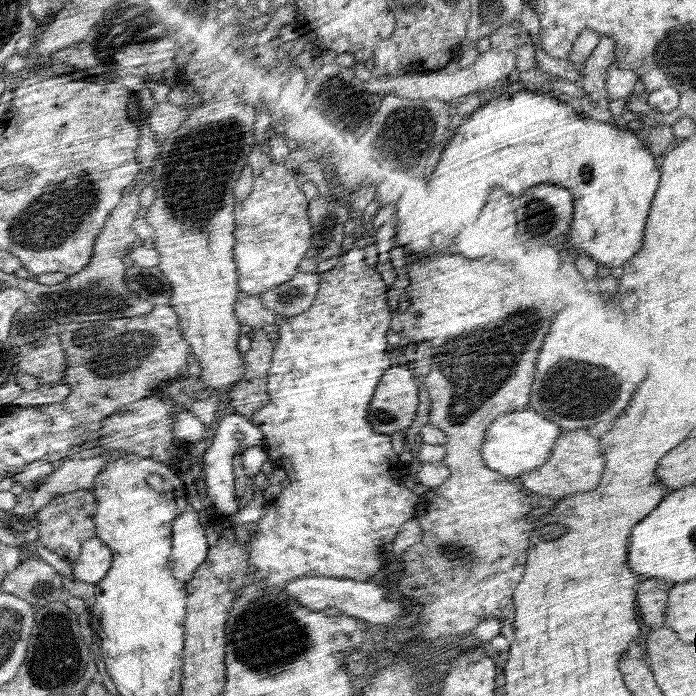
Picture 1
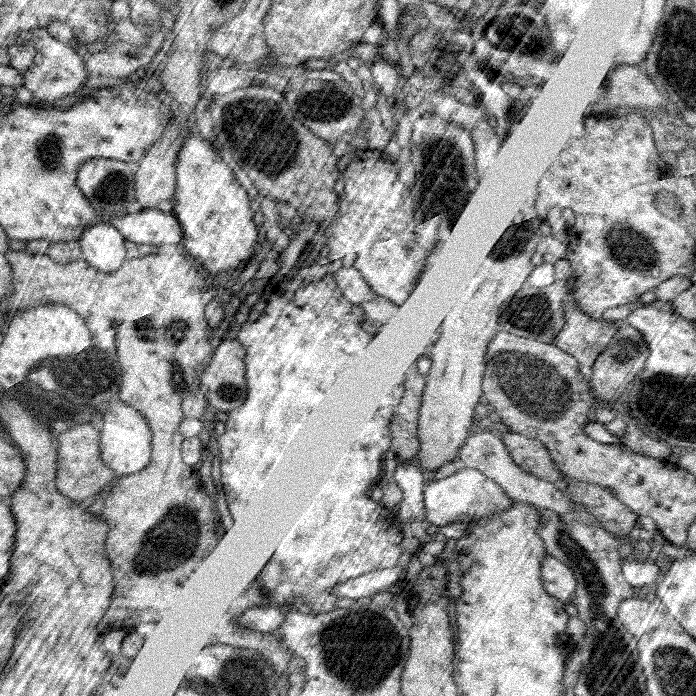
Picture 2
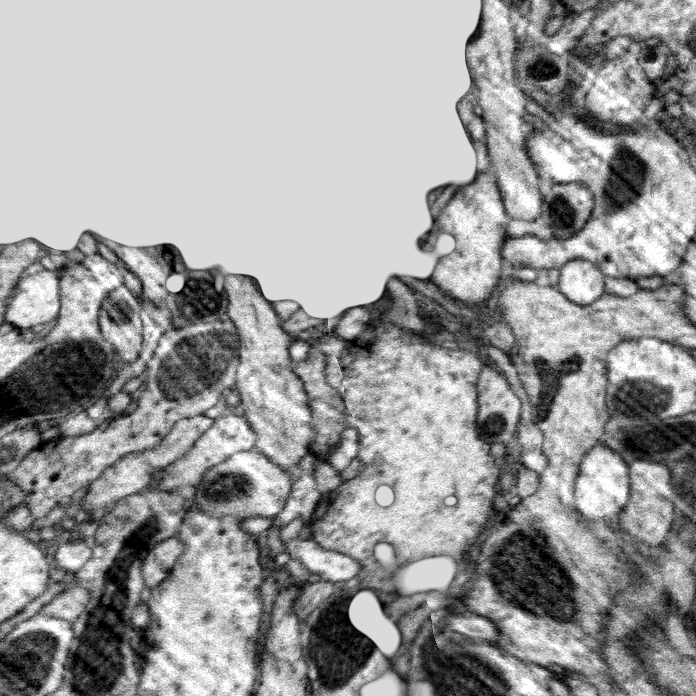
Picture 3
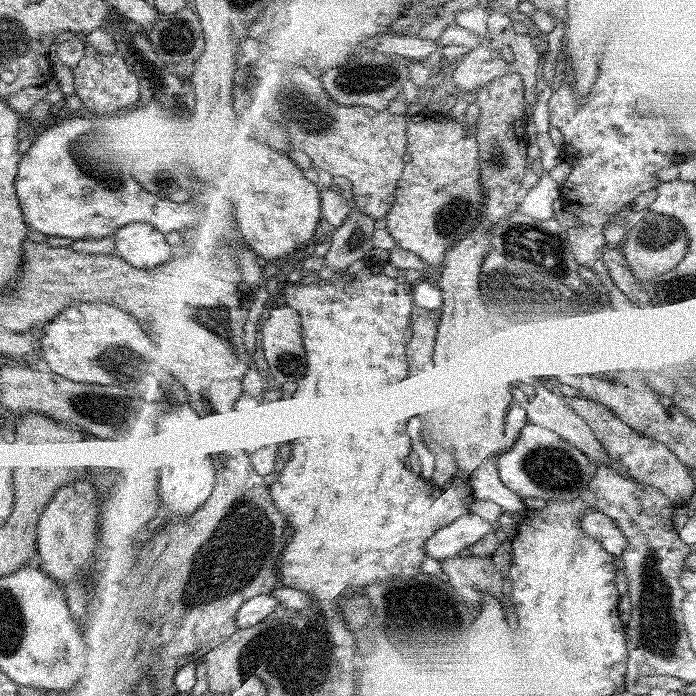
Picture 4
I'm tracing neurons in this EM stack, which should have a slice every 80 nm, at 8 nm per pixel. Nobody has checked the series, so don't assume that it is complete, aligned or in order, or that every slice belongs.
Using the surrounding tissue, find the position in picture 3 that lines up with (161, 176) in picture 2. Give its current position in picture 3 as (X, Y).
(519, 198)

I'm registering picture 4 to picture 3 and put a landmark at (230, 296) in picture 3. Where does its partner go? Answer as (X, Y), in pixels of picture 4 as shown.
(493, 236)

